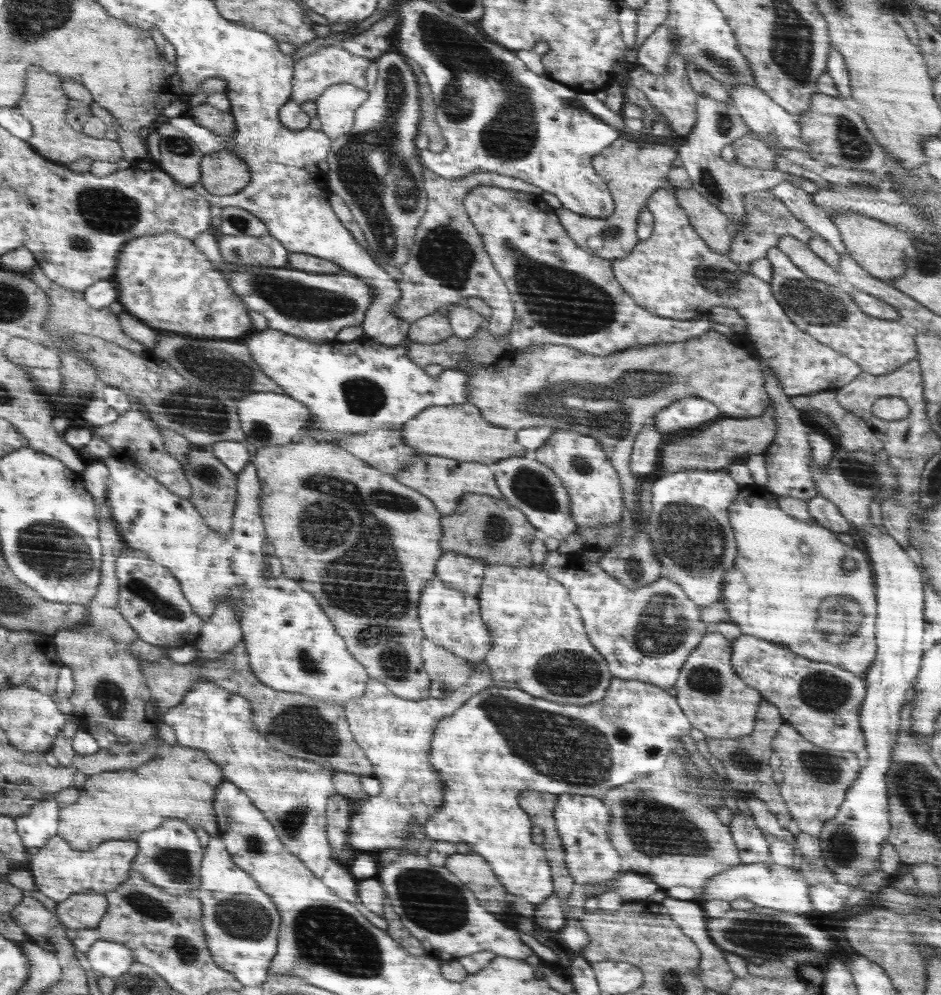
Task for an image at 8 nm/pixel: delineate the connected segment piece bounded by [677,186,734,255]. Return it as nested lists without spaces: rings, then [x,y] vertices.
[[[677,189],[677,199],[688,213],[689,220],[705,243],[714,251],[726,255],[733,241],[734,230],[727,216],[694,190]]]

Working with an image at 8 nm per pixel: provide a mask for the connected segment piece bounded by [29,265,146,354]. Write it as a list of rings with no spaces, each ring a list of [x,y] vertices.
[[[38,265],[34,266],[32,274],[29,275],[32,281],[44,288],[45,292],[50,292],[54,296],[54,316],[50,316],[50,324],[46,324],[48,332],[58,332],[58,336],[66,336],[70,332],[80,332],[80,334],[92,334],[101,336],[104,340],[121,345],[122,348],[129,349],[134,354],[140,354],[146,350],[145,345],[133,338],[130,338],[122,328],[120,317],[109,308],[92,308],[85,300],[83,292],[74,292],[69,288],[56,284],[45,275],[45,271]]]

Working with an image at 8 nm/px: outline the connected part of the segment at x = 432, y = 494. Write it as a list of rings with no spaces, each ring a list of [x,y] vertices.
[[[418,456],[409,467],[404,471],[395,472],[394,476],[402,484],[409,485],[410,488],[417,489],[418,492],[429,497],[444,516],[457,511],[460,500],[468,494],[490,495],[505,500],[496,485],[492,470],[481,462],[459,461],[442,456]]]

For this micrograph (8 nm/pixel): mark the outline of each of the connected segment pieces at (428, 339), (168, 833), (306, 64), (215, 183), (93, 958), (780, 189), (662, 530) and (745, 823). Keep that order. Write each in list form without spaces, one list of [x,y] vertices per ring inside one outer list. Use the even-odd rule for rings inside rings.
[[[438,311],[409,325],[409,340],[422,344],[441,343],[451,335],[452,322]]]
[[[180,818],[166,819],[154,830],[140,834],[137,841],[137,857],[132,868],[145,874],[145,880],[174,895],[194,893],[200,887],[201,865],[205,849],[194,833],[193,827]]]
[[[340,45],[318,48],[314,53],[296,61],[293,80],[293,100],[298,104],[315,101],[329,87],[335,84],[350,83],[356,88],[368,89],[366,69],[372,60],[354,56]]]
[[[230,148],[217,150],[200,159],[200,184],[210,194],[233,195],[253,180],[253,171]]]
[[[102,939],[94,942],[85,955],[90,962],[90,968],[98,970],[98,975],[104,974],[110,978],[124,974],[128,966],[132,966],[134,959],[136,960],[133,949],[125,944]]]
[[[787,181],[778,183],[772,191],[788,206],[789,211],[798,217],[798,220],[809,225],[814,235],[823,236],[839,256],[848,255],[837,226],[824,210],[813,203],[808,193]]]
[[[690,469],[656,475],[653,482],[652,509],[648,516],[650,523],[649,536],[655,546],[656,556],[661,559],[665,568],[665,577],[681,585],[686,596],[699,606],[708,606],[721,600],[725,586],[726,570],[732,568],[736,558],[736,542],[734,542],[733,525],[730,524],[729,510],[733,500],[737,498],[738,483],[726,470],[709,471],[708,469]]]
[[[736,811],[736,814],[732,815],[732,821],[729,824],[728,827],[733,833],[736,845],[742,852],[740,856],[742,856],[744,864],[746,862],[769,863],[771,844],[769,840],[766,840],[751,816],[742,811]]]

